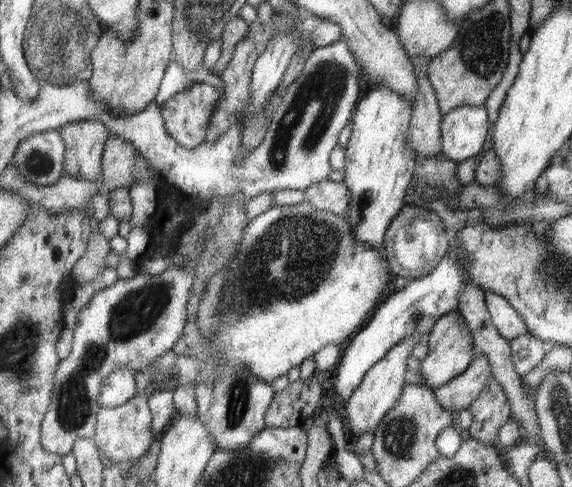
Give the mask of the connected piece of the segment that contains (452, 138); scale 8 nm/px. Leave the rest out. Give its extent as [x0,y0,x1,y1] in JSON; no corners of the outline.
[443,104,489,162]

